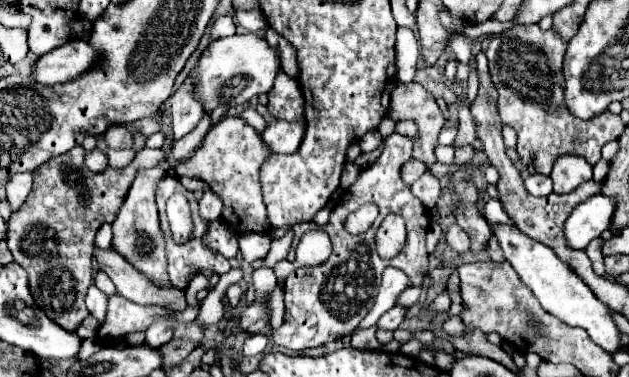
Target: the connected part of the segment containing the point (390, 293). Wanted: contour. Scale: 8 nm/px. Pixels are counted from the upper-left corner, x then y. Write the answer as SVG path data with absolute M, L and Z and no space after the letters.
M386 268L384 274L382 274L382 282L380 282L380 290L378 290L378 296L376 296L376 302L372 306L372 310L368 312L366 320L362 320L360 328L370 328L378 322L378 318L388 312L390 308L396 306L398 302L398 296L408 288L412 286L408 276L398 270L398 268Z

